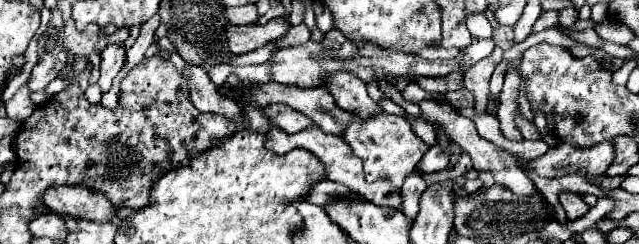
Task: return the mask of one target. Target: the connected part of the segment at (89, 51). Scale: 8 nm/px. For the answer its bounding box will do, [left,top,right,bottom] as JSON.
[63,20,101,84]

